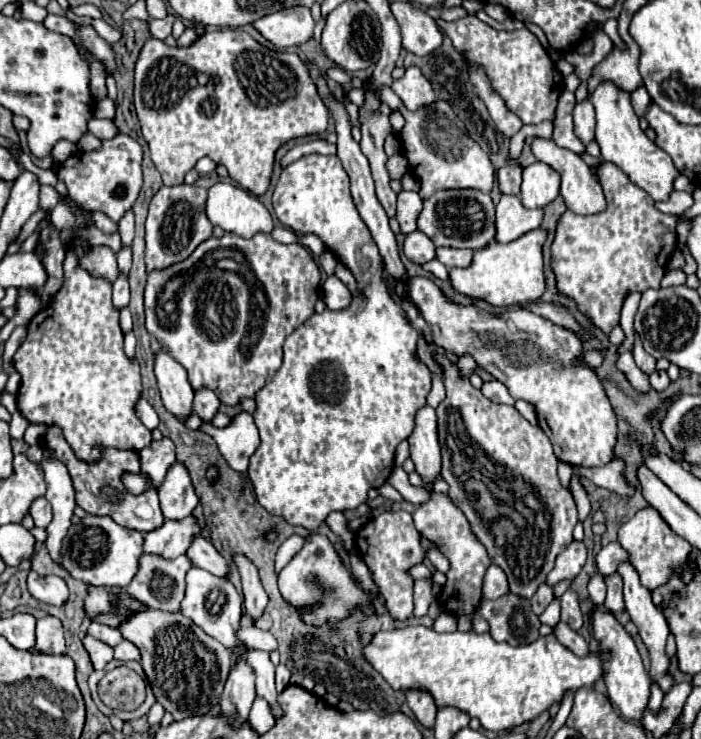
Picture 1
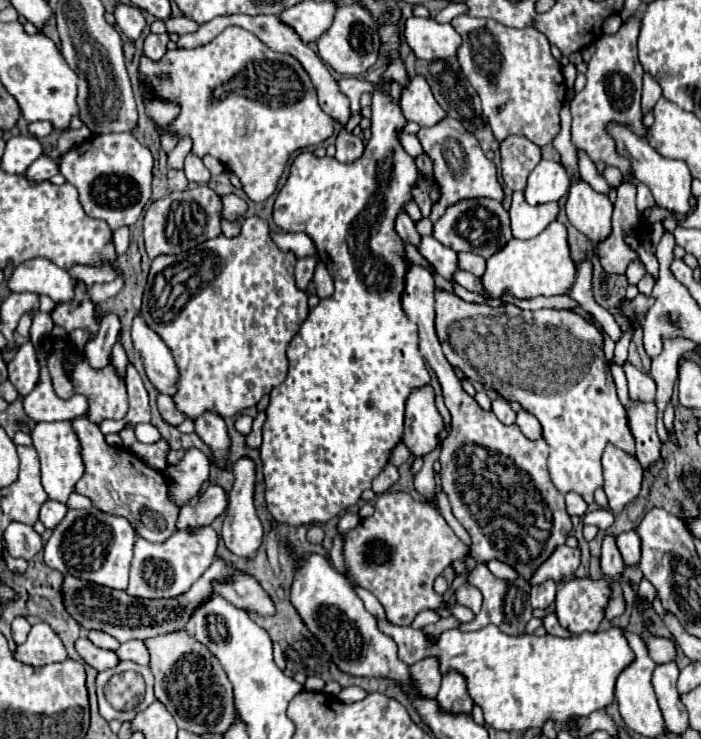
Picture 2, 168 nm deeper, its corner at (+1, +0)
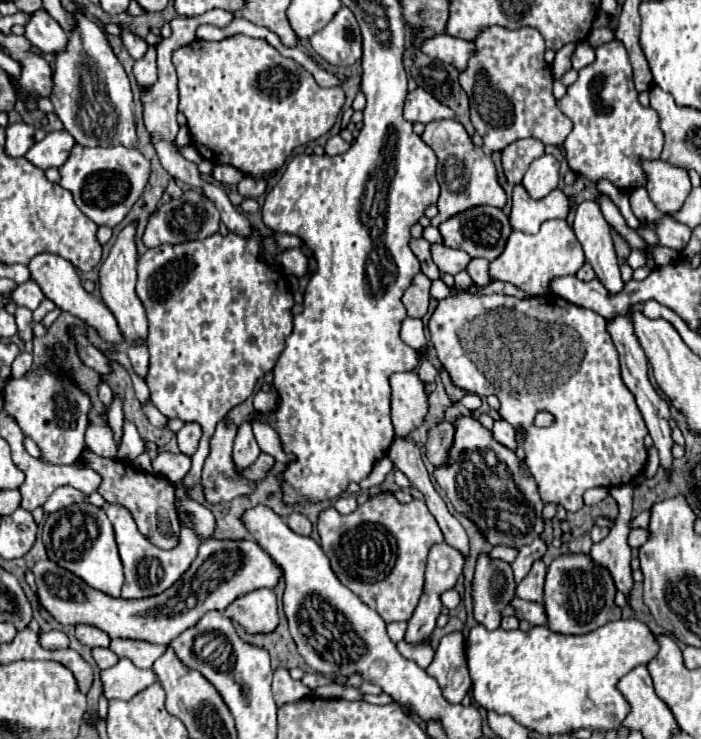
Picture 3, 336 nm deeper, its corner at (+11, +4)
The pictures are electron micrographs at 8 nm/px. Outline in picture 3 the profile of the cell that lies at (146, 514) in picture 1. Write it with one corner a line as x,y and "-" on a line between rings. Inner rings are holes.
86,449
86,465
96,469
102,475
102,485
98,487
98,493
108,503
120,503
128,507
138,523
140,533
146,535
146,539
150,539
160,549
174,549
178,545
180,521
176,515
176,505
174,505
174,487
168,479
142,473
134,469
130,463
122,463
118,459
98,457
90,449

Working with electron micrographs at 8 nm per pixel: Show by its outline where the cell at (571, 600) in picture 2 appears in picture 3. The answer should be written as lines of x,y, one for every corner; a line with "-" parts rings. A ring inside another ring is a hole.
564,553
564,555
556,557
552,561
552,565
548,567
546,585
544,585
544,609
546,609
546,615
548,615
548,627
552,631
556,631
556,633
584,635
584,633
590,633
590,631
606,625
608,621
620,619
622,611
618,607
618,613
616,613
614,597
616,597
616,585
612,581
612,575
602,565
596,565
590,555
584,555
584,553

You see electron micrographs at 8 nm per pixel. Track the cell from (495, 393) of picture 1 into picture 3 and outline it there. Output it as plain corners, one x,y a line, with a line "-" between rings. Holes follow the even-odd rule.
498,419
494,423
494,437
496,437
496,441
500,441
500,445
516,451
516,447
518,447
518,443
516,443
516,431
514,431
514,427
510,423

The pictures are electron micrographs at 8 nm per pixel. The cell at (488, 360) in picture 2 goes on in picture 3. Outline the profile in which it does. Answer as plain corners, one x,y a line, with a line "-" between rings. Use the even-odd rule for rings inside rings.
458,293
458,295
450,295
446,299
442,299
436,307
436,311
432,313
430,321
428,321
428,331
430,331
430,341
436,349
436,355
440,359
440,363
444,365
444,369
448,371
452,385
458,389
464,389
466,393
476,393
480,397
488,397
488,395
496,395
500,399
500,417
504,421
508,421
514,429
524,429
524,453
526,453
526,465
532,473
532,477
536,479
538,485
538,493
540,499
544,503
560,503
566,511
578,511
582,507
582,495
586,489
592,487
618,487
618,485
626,485
632,479
636,479
644,467
646,467
646,447
644,447
644,437
648,435
648,429
644,425
644,419
638,411
636,399
632,397
630,389
624,385
622,377
620,377
620,365
618,365
618,353
616,347
612,345
612,339
608,337
606,331
606,321
584,307
572,305
568,301
564,301
558,295
546,293
546,295
538,295
538,297
526,297
526,299
516,299
510,295
498,295
498,293
490,293
490,295
472,295
472,293
-
540,411
548,411
554,415
554,423
552,427
534,427
534,417

